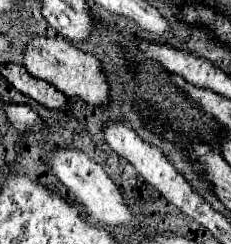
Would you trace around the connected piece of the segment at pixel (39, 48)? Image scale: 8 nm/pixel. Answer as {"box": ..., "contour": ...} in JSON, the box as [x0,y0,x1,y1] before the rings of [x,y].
{"box":[24,37,112,107],"contour":[[[46,37],[30,39],[30,43],[26,47],[26,55],[24,55],[24,67],[28,69],[28,73],[32,77],[48,81],[66,97],[82,99],[92,107],[108,107],[112,101],[108,77],[102,69],[100,59],[96,59],[90,53],[82,53],[80,49],[68,45],[62,39],[46,39]]]}

